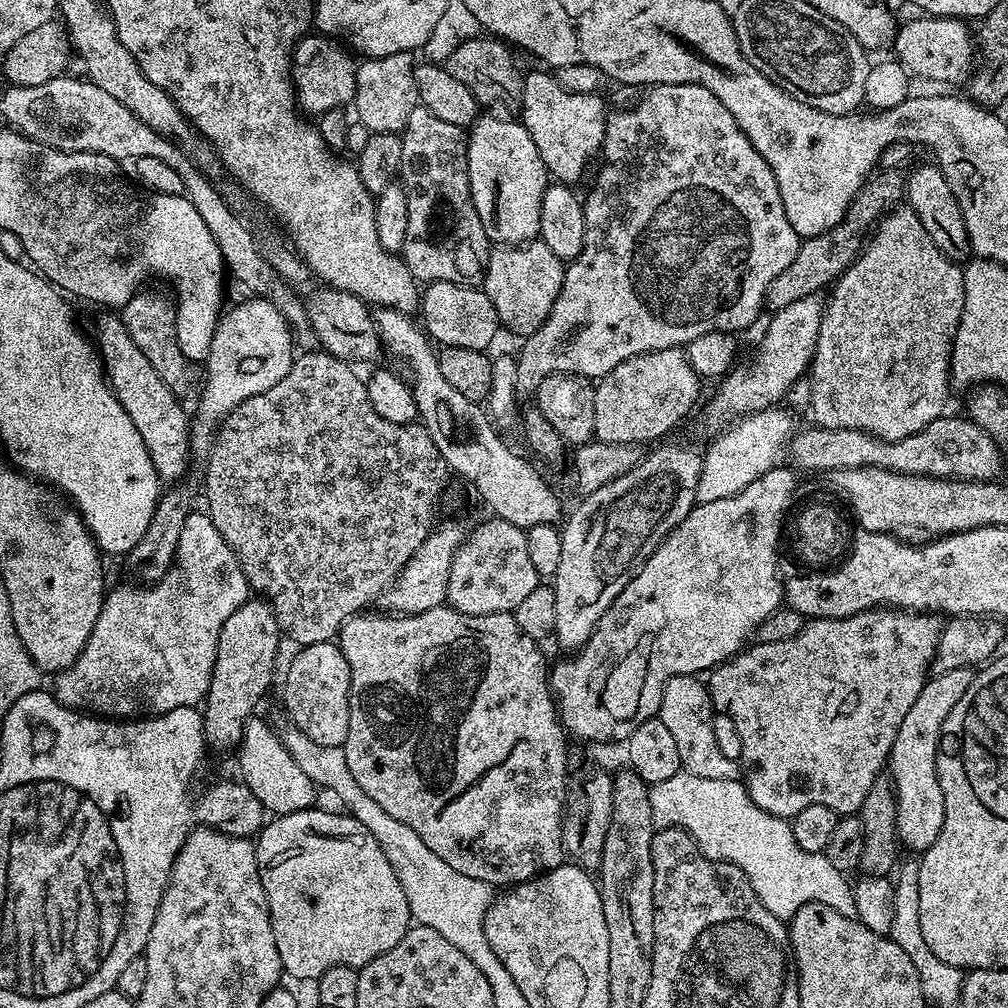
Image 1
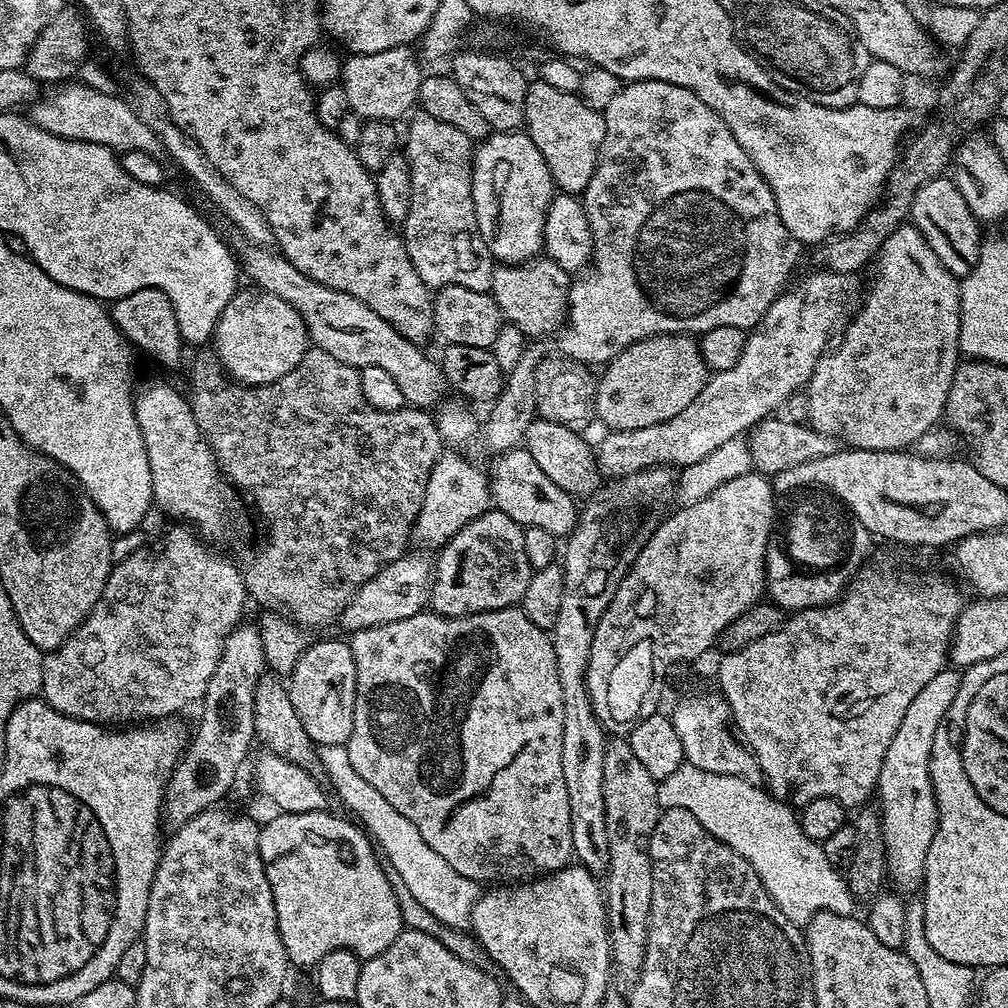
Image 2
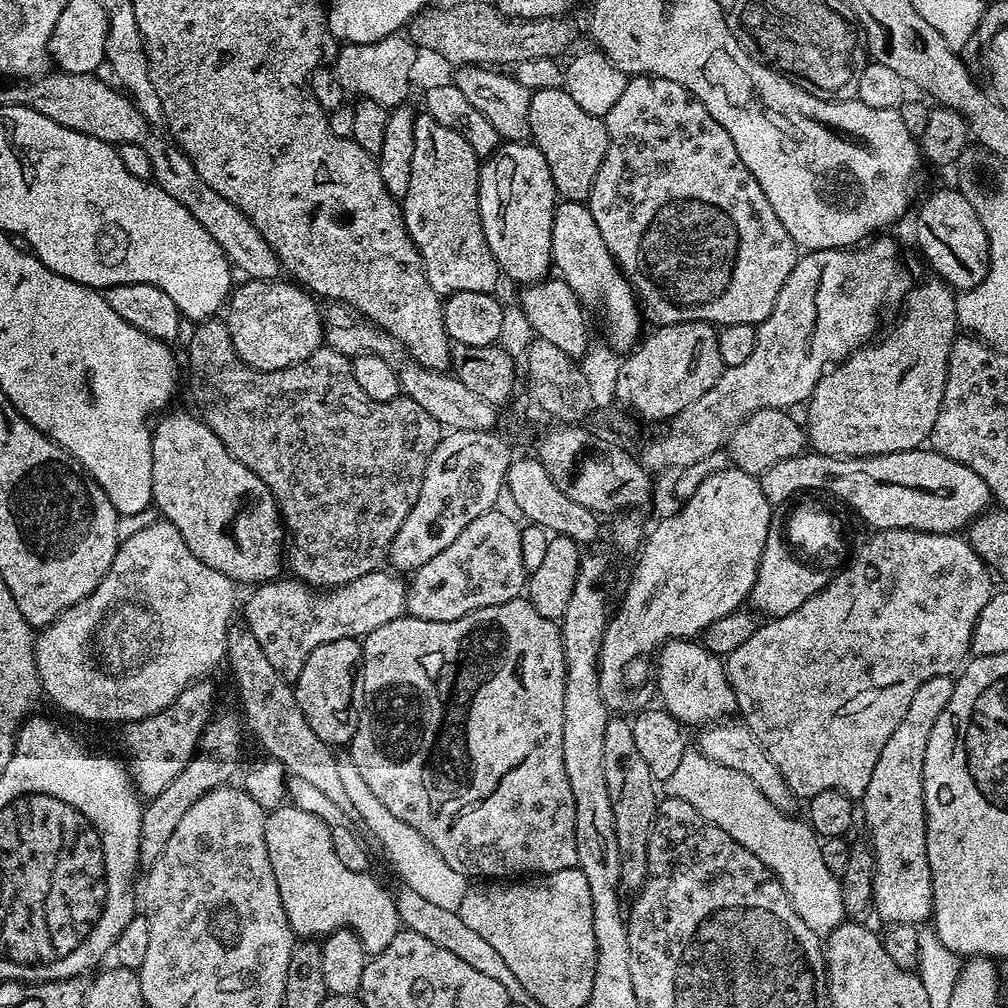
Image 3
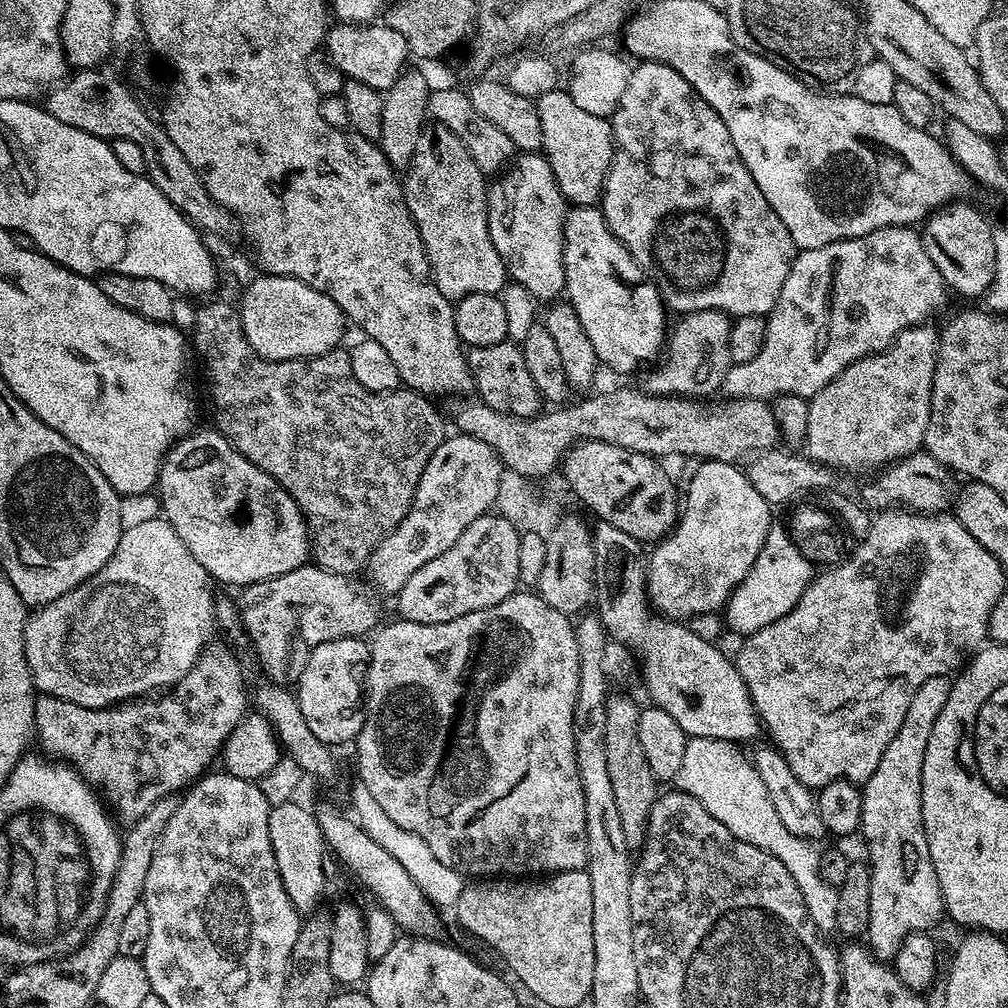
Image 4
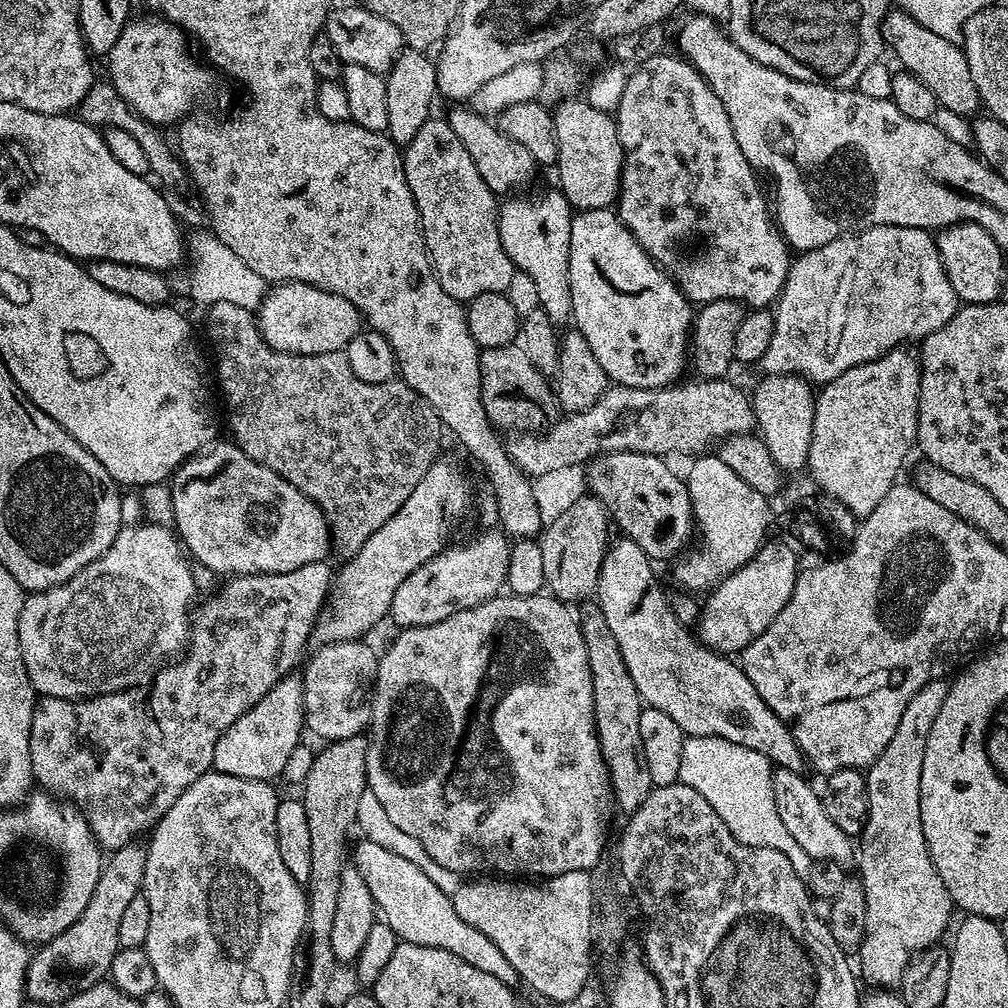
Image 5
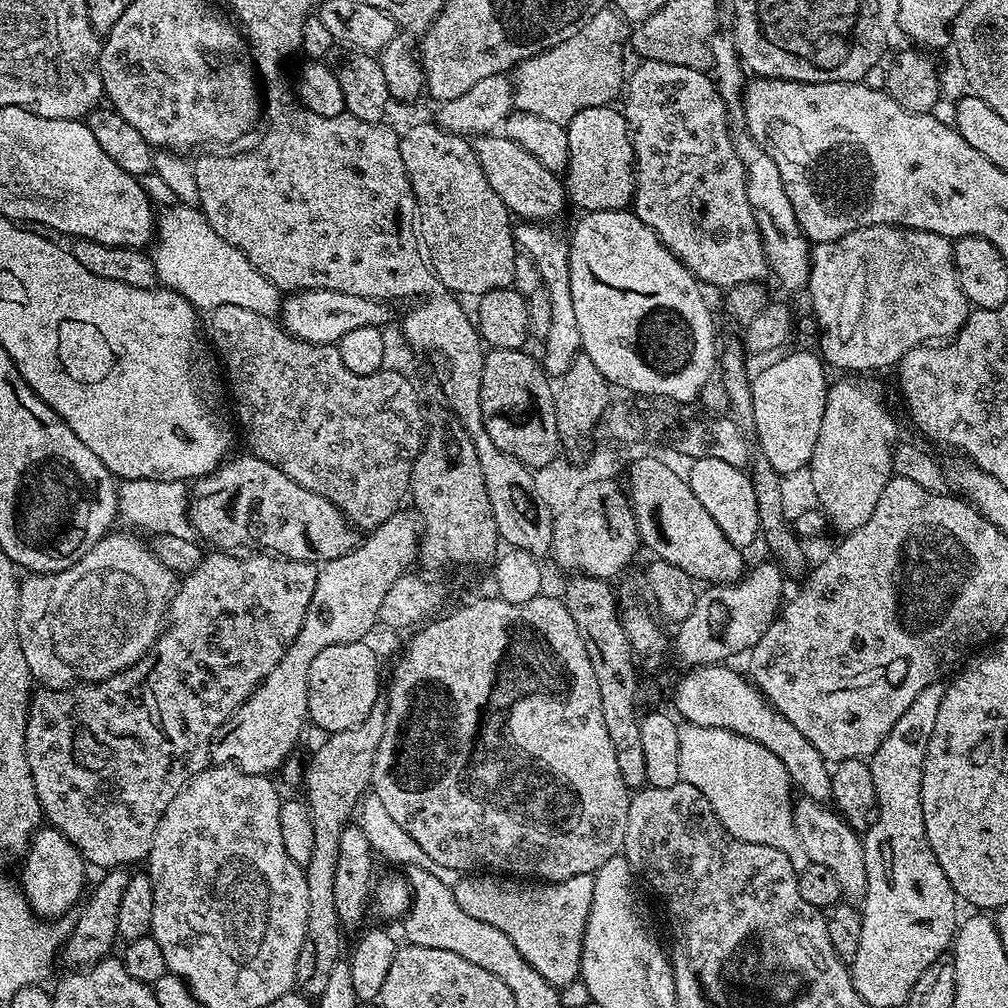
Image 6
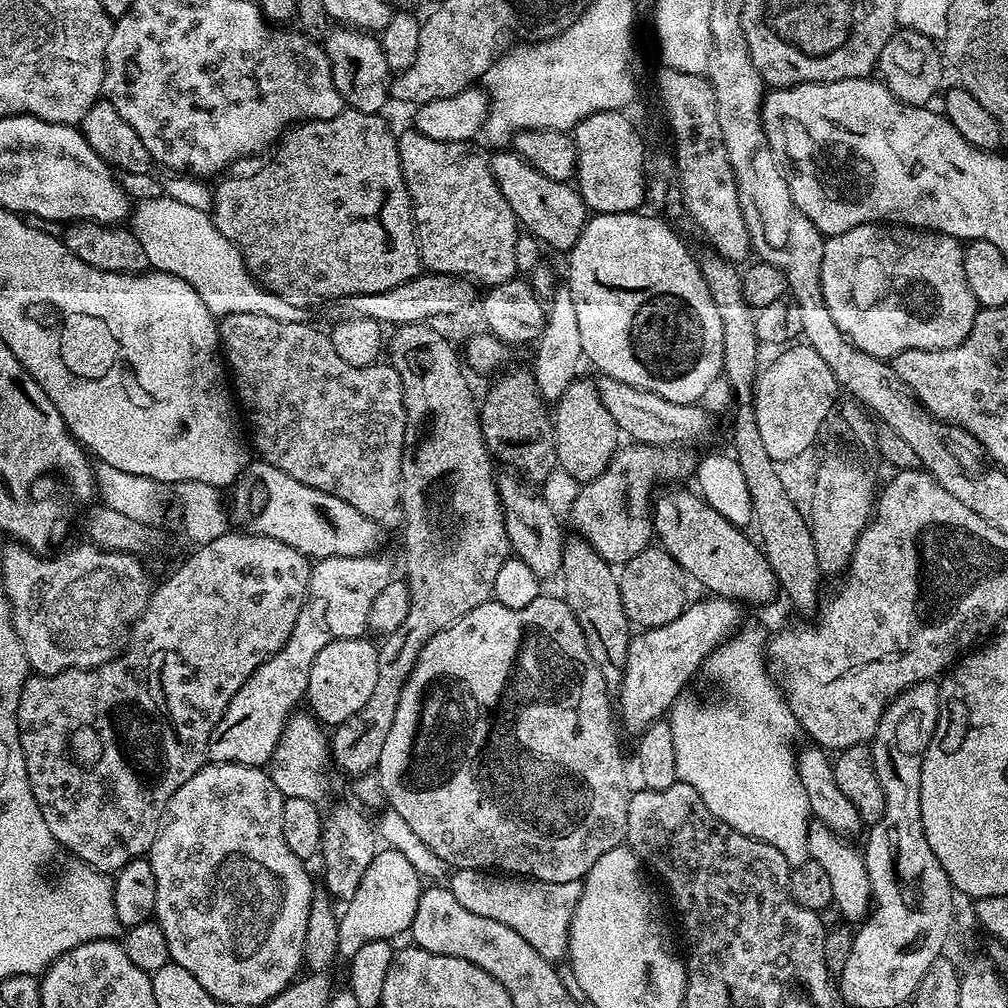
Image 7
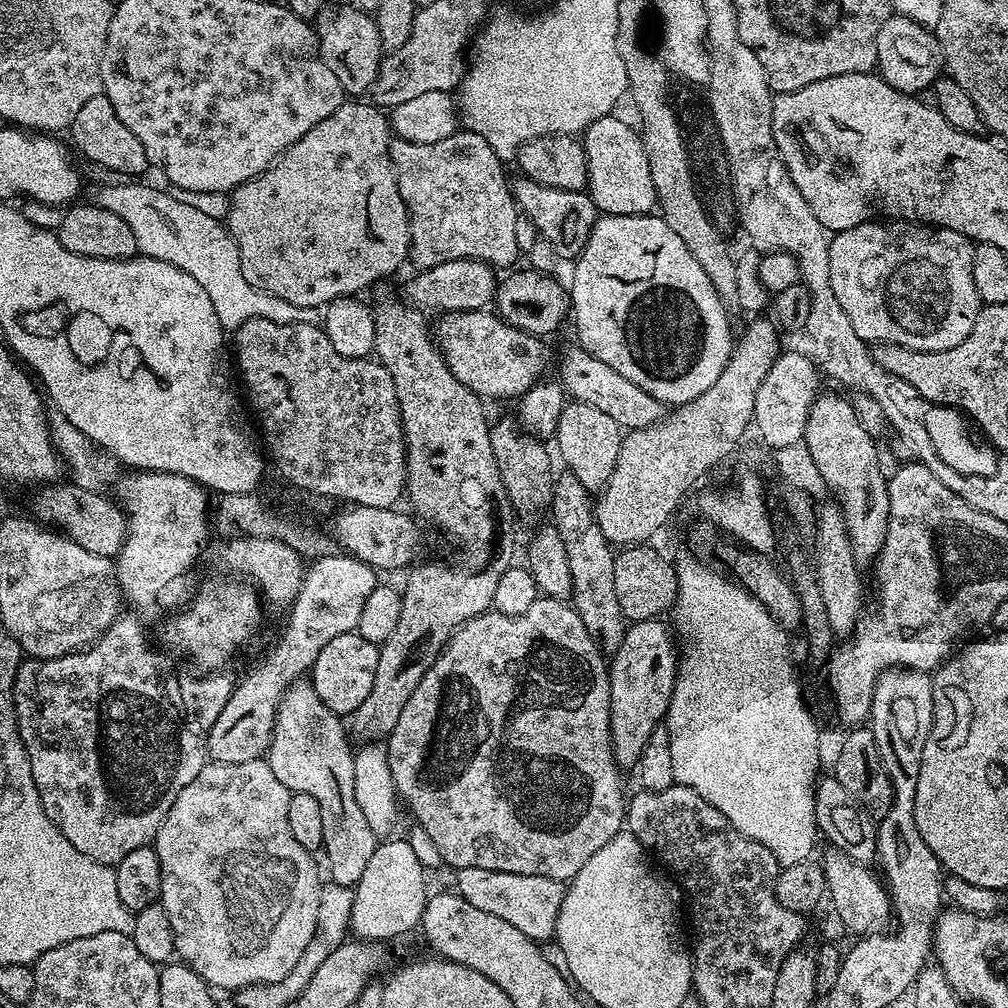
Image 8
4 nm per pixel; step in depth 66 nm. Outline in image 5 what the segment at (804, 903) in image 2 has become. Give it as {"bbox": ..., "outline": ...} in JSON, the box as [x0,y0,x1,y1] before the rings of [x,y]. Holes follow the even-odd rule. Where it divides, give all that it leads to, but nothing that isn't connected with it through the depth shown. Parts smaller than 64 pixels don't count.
{"bbox":[679,736,814,877],"outline":[[[689,736],[682,746],[679,783],[698,790],[698,794],[702,794],[702,798],[714,806],[718,818],[726,822],[735,840],[746,846],[769,848],[786,854],[796,873],[807,877],[814,862],[806,850],[794,842],[786,826],[782,826],[782,818],[778,818],[778,806],[772,789],[773,771],[772,761],[758,754],[758,750],[750,750],[717,736]]]}

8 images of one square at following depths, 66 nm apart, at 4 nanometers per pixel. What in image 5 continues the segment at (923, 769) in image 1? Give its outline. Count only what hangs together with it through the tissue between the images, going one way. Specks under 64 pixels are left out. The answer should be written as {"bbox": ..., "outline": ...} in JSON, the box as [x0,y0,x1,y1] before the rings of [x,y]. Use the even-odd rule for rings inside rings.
{"bbox":[858,679,954,990],"outline":[[[947,679],[932,680],[926,686],[922,686],[922,690],[918,690],[918,694],[914,694],[914,698],[910,698],[910,706],[906,706],[906,710],[902,714],[902,722],[898,722],[898,730],[894,734],[894,738],[890,738],[890,742],[886,742],[886,750],[882,750],[880,757],[866,769],[866,779],[868,782],[868,821],[864,827],[863,837],[858,844],[858,864],[860,860],[858,875],[866,890],[866,926],[868,929],[864,935],[858,959],[860,959],[861,969],[859,968],[859,971],[862,973],[862,976],[862,971],[864,971],[865,978],[872,983],[872,986],[880,990],[888,990],[893,986],[899,985],[904,979],[904,972],[908,969],[908,964],[912,960],[912,957],[917,952],[923,952],[924,949],[941,943],[940,939],[943,938],[944,931],[948,928],[948,919],[951,918],[952,912],[954,913],[954,905],[950,894],[946,890],[942,878],[938,878],[938,870],[930,858],[930,850],[926,846],[926,838],[922,834],[922,818],[920,817],[920,779],[922,778],[922,758],[926,754],[926,738],[930,738],[930,726],[934,722],[934,718],[938,718],[938,710],[942,710],[942,702],[946,702],[948,685],[949,681]]]}

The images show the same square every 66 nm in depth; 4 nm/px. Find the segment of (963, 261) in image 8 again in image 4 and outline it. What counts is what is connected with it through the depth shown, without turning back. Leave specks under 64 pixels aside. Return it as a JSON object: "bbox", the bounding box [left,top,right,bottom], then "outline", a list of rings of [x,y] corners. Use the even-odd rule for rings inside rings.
{"bbox":[723,226,950,402],"outline":[[[912,226],[879,228],[858,238],[839,240],[838,242],[830,242],[826,246],[797,251],[790,274],[786,274],[786,282],[782,282],[782,294],[778,294],[778,302],[766,317],[765,342],[762,343],[761,350],[750,362],[733,363],[732,369],[730,369],[727,378],[724,380],[723,395],[728,398],[762,400],[765,402],[772,402],[777,397],[789,394],[810,398],[814,394],[818,394],[818,390],[822,390],[822,386],[826,386],[834,377],[842,374],[842,370],[846,370],[846,366],[850,366],[855,360],[873,356],[875,352],[883,352],[884,349],[892,347],[896,343],[896,336],[902,334],[908,328],[927,325],[931,321],[928,320],[931,316],[936,316],[943,310],[948,296],[950,297],[950,290],[945,286],[942,274],[938,274],[938,266],[934,266],[934,262],[930,260],[930,254],[926,254],[923,235]]]}

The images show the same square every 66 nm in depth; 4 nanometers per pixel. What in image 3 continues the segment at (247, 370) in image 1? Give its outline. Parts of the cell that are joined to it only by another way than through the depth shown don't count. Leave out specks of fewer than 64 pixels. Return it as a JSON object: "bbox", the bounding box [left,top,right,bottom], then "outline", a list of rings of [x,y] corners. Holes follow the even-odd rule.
{"bbox":[226,279,325,372],"outline":[[[283,279],[250,280],[231,293],[226,305],[226,323],[237,354],[260,372],[282,370],[294,366],[325,343],[322,308],[317,297],[295,282],[283,284]]]}

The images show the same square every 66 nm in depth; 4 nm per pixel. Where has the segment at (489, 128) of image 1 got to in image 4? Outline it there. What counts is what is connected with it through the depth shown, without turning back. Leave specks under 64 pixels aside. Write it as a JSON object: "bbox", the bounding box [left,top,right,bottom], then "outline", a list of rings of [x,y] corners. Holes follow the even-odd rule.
{"bbox":[488,152,568,302],"outline":[[[540,152],[517,155],[507,171],[491,181],[488,190],[490,242],[494,242],[494,250],[498,250],[509,277],[516,284],[526,286],[528,295],[538,302],[559,301],[564,292],[564,217],[568,210],[548,157]]]}

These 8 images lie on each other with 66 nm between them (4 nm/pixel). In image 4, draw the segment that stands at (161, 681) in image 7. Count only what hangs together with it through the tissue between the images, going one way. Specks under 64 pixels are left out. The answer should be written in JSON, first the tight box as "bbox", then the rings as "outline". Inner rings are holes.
{"bbox":[34,562,381,822],"outline":[[[309,562],[298,570],[290,570],[290,574],[254,582],[241,591],[241,620],[269,681],[283,686],[289,683],[287,680],[299,681],[314,646],[347,636],[367,637],[367,632],[381,623],[377,593],[367,583],[358,581]],[[216,642],[205,648],[190,674],[159,698],[137,698],[114,704],[111,708],[87,708],[57,696],[37,695],[34,706],[35,739],[40,739],[41,746],[49,752],[45,753],[53,761],[67,762],[89,784],[102,792],[104,788],[103,795],[117,821],[131,822],[142,818],[154,802],[179,793],[179,788],[187,789],[205,775],[213,767],[212,759],[221,755],[228,735],[249,715],[250,692],[244,689],[244,672],[236,661],[237,653],[221,644]]]}

